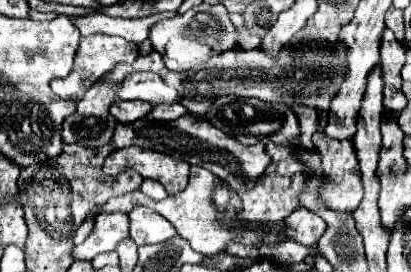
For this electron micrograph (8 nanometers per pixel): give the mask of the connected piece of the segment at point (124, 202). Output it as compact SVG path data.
M192 166L192 172L194 172L194 176L190 178L186 190L180 192L180 194L176 194L176 196L164 198L162 202L154 202L152 198L148 198L146 194L142 194L140 190L136 190L136 192L130 192L128 196L120 196L120 198L116 198L116 200L110 200L110 202L106 204L106 208L108 208L108 212L120 212L120 210L122 210L122 212L130 212L130 210L136 208L136 206L146 206L146 208L154 210L156 214L162 214L162 216L178 230L178 234L180 234L184 240L190 242L192 250L196 250L196 252L200 252L200 254L204 254L204 256L214 256L214 254L224 252L224 248L226 248L226 244L228 244L230 240L238 240L238 242L242 242L242 244L252 244L252 246L256 246L256 244L260 242L260 232L258 232L258 228L256 228L256 226L238 224L238 216L236 216L236 214L238 214L238 210L240 210L240 200L238 200L238 198L230 198L226 210L220 212L220 210L216 208L216 204L214 204L214 188L216 188L218 184L222 184L222 180L216 178L214 174L210 174L206 168L196 168L196 166Z

